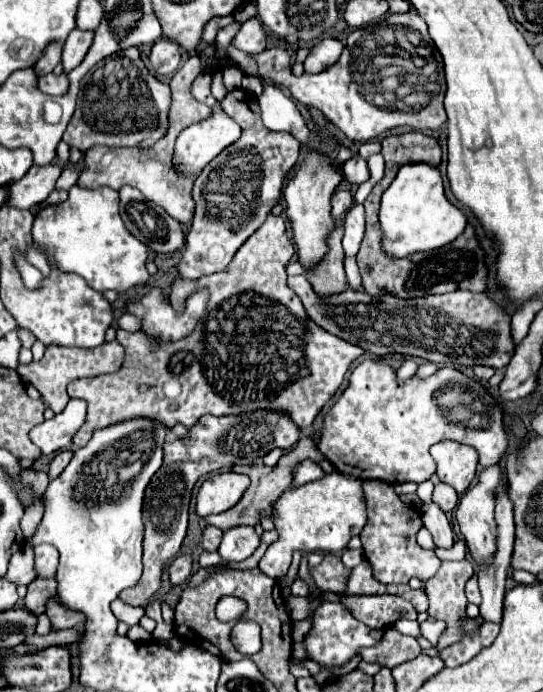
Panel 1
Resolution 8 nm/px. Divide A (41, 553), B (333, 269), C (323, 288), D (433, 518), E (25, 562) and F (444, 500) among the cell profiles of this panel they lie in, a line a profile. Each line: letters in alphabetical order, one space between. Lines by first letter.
A
B C
D
E
F

